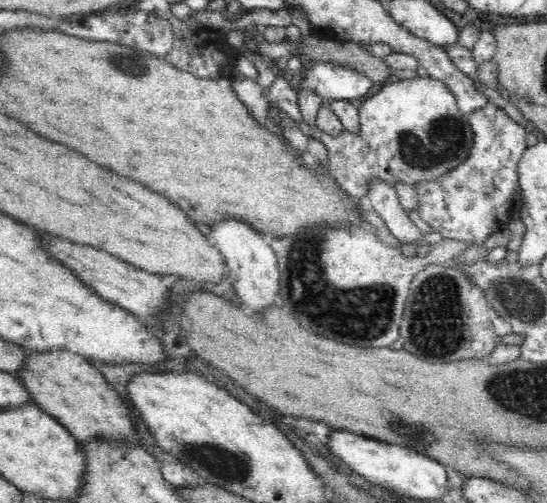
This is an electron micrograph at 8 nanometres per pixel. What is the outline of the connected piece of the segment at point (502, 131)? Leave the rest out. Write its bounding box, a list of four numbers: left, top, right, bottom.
[415,104,529,246]

